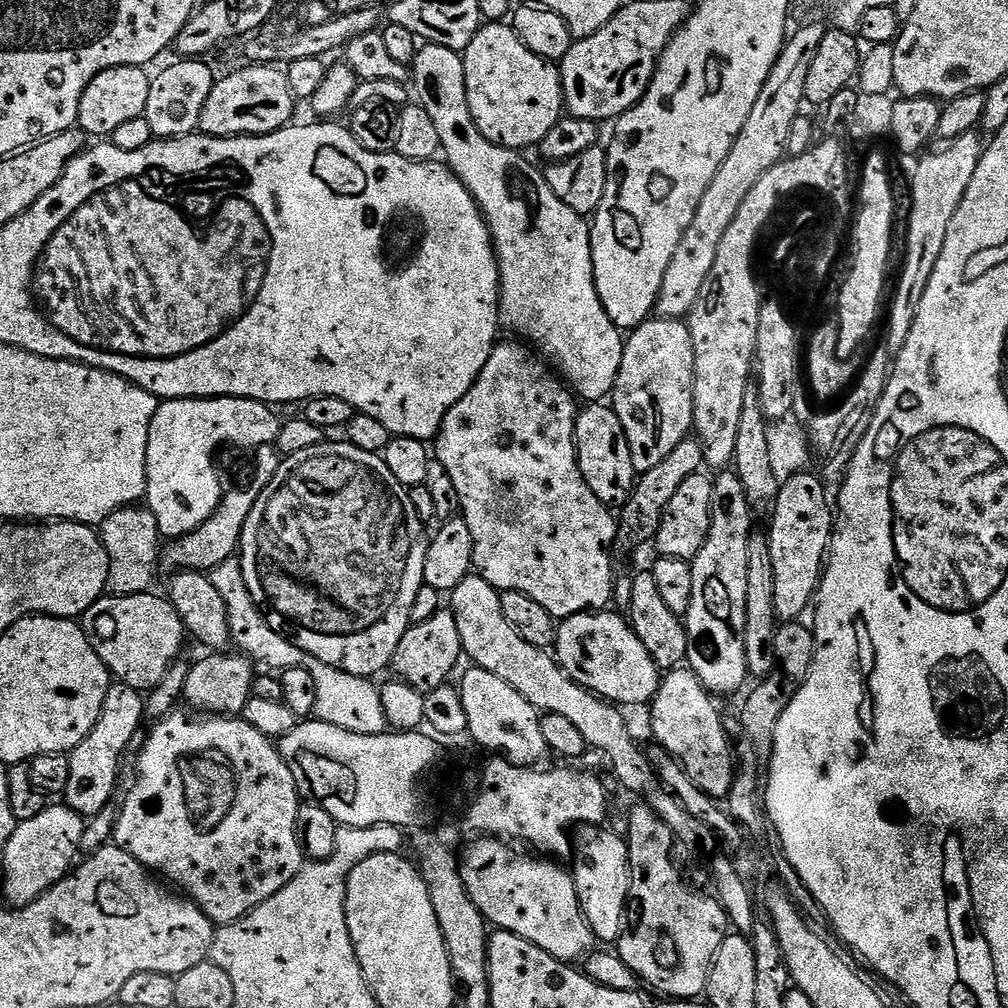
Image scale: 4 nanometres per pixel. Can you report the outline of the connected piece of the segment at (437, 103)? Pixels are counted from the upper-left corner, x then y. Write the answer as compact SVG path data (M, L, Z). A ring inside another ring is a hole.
M424 44L417 51L414 62L410 66L410 80L413 85L416 83L415 99L426 110L426 114L430 114L430 118L434 118L434 126L438 130L438 138L440 139L440 151L447 167L451 168L454 175L464 183L466 190L470 190L470 194L476 199L476 205L484 213L484 221L487 222L492 235L492 246L496 249L496 260L500 264L500 324L503 327L508 327L512 332L517 332L520 335L517 337L521 341L531 342L535 351L563 377L569 389L581 401L607 401L612 395L612 388L618 378L618 370L622 366L625 337L622 335L621 329L617 328L615 322L610 318L610 314L606 314L596 289L594 266L592 265L592 233L589 221L585 217L579 216L574 210L570 210L570 206L566 206L566 202L562 202L562 198L558 198L558 194L554 194L554 190L550 190L550 186L544 180L543 171L539 167L536 169L524 157L527 155L521 154L514 148L503 148L501 144L491 144L482 134L482 130L478 130L478 126L474 122L474 114L470 114L470 102L466 98L466 70L464 69L464 57L461 53L446 50L446 46Z

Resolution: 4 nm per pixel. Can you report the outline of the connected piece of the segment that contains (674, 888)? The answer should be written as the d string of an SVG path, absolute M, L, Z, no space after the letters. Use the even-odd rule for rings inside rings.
M636 802L628 812L628 904L630 911L626 923L616 941L615 951L630 966L635 976L639 976L645 985L649 984L664 998L691 1001L692 996L703 997L708 986L708 975L712 973L712 963L716 961L716 952L722 946L729 931L730 923L724 906L715 895L707 896L704 892L695 892L684 881L676 860L672 857L674 837L670 826L647 802Z

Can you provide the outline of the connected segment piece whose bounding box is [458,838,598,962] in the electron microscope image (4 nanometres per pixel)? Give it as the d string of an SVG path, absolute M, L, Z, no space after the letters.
M503 839L473 840L476 841L465 850L464 857L459 857L460 877L474 906L478 906L493 929L526 938L526 942L534 942L546 954L565 962L583 961L597 947L596 936L580 909L571 875L556 865L559 863L535 855L512 860L509 845Z

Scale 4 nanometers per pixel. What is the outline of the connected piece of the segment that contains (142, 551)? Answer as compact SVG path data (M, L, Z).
M144 506L120 508L99 525L98 538L107 562L105 591L109 595L132 596L151 589L156 572L155 562L157 564L160 558L158 544L162 541L162 528L157 513L155 516L140 507Z

